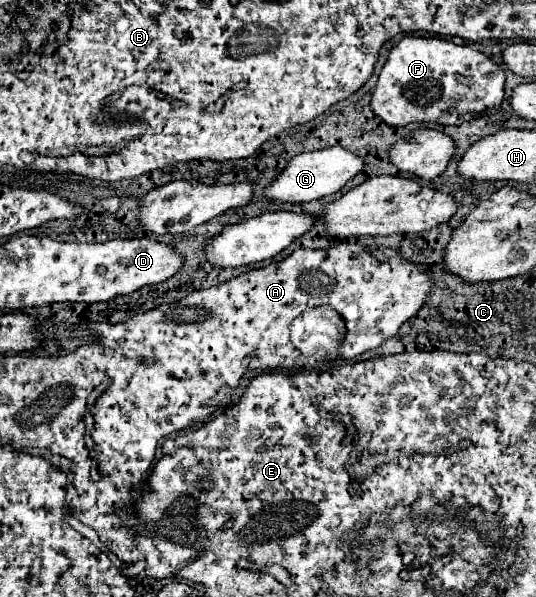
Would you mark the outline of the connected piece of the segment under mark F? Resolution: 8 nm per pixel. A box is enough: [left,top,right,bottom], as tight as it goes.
[370,36,504,126]

